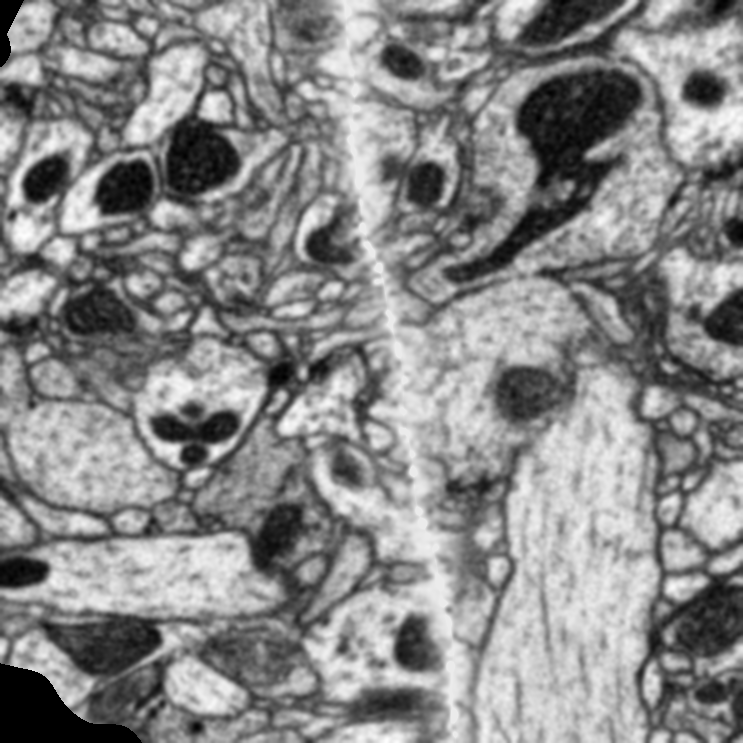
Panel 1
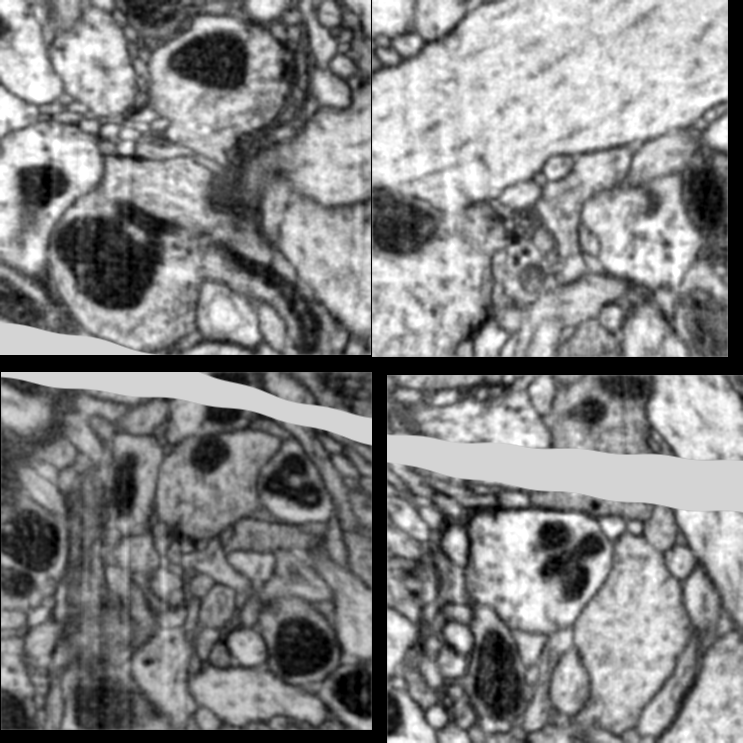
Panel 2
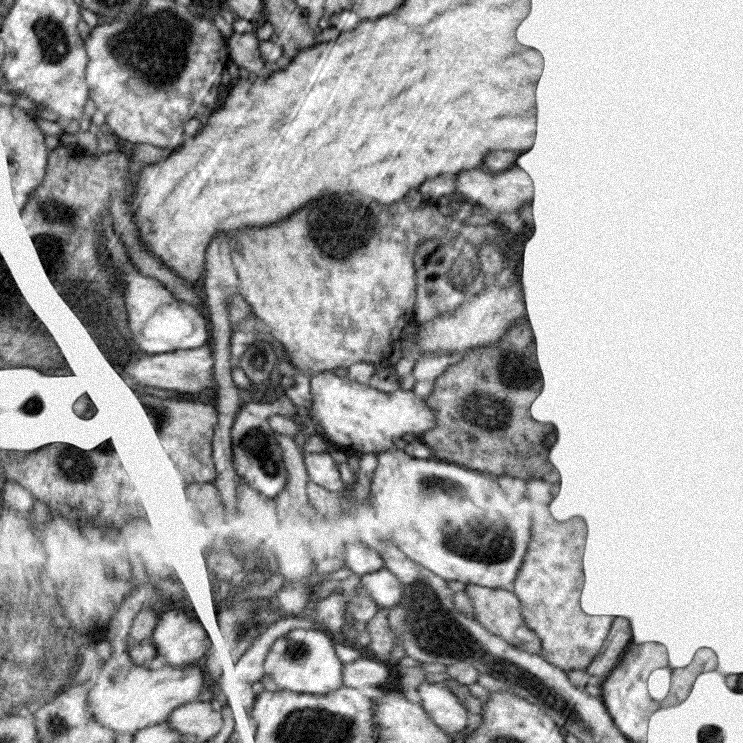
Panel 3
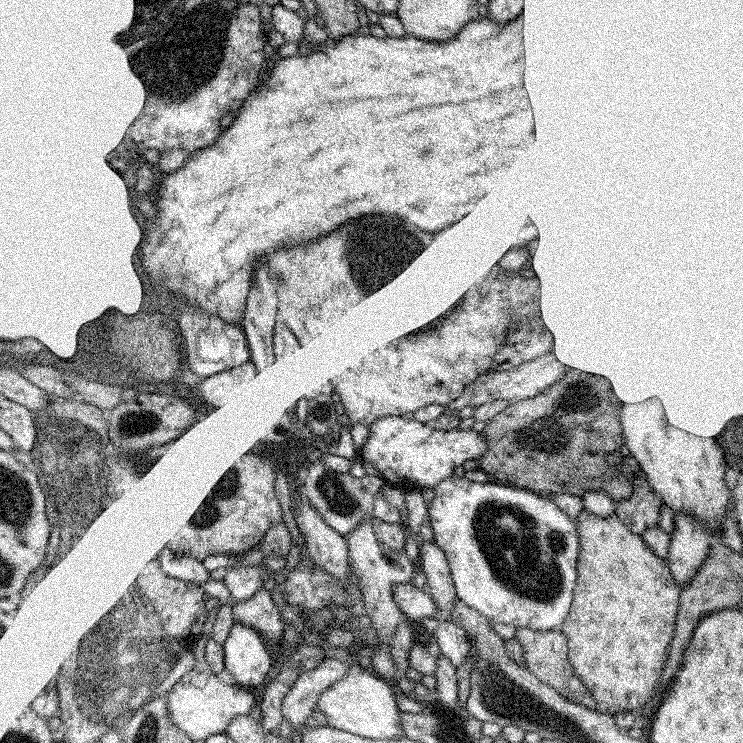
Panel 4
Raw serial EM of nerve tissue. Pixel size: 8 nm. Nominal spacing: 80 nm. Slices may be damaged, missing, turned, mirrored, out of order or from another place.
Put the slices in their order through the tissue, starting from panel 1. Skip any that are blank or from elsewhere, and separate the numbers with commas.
1, 2, 3, 4

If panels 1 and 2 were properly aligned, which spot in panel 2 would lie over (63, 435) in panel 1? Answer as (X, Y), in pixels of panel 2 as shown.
(617, 657)

